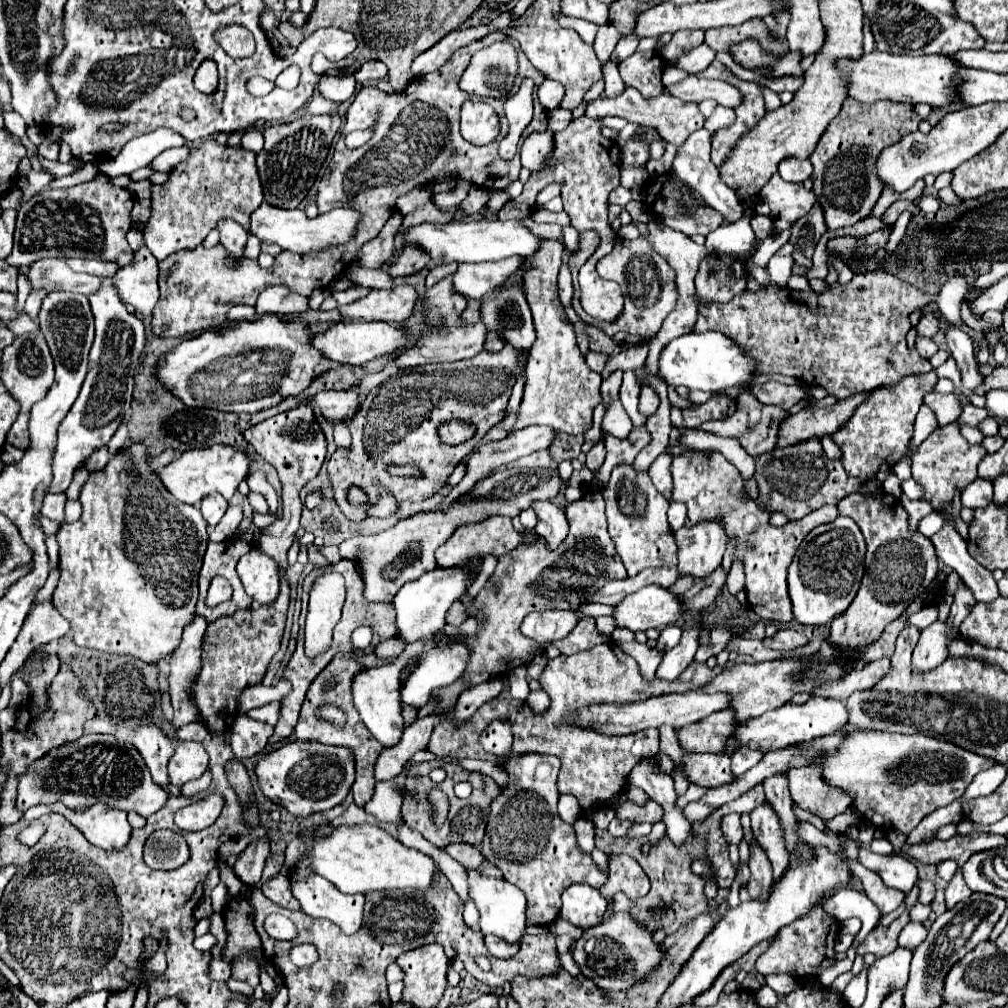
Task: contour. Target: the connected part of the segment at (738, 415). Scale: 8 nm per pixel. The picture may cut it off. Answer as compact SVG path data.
M742 392L738 396L738 410L724 418L724 420L710 420L710 422L704 422L702 426L698 426L700 430L704 432L712 432L712 434L718 434L718 436L726 436L726 438L736 438L740 442L740 446L750 454L750 456L760 456L764 452L770 452L774 446L776 446L776 440L778 440L778 422L782 422L784 418L788 416L786 410L778 408L778 406L764 406L760 404L752 392Z

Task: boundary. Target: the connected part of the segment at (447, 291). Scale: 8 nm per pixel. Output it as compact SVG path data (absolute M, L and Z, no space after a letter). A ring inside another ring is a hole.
M452 276L440 280L436 286L428 288L426 294L420 298L422 308L424 308L424 322L428 326L428 334L422 336L422 340L418 340L414 346L404 348L396 360L392 362L398 368L412 368L412 366L422 366L428 362L440 362L440 360L462 360L462 358L472 358L478 352L484 350L484 340L486 340L486 328L478 326L478 324L464 324L458 322L460 314L464 312L466 306L466 298L460 294L454 294L452 290Z

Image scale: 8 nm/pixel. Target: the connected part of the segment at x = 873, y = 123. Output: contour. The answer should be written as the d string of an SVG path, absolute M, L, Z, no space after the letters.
M852 98L842 102L838 116L830 122L816 150L810 154L810 162L814 166L814 194L824 208L824 218L830 230L852 226L870 216L870 210L884 188L882 182L878 182L878 174L874 174L878 154L886 146L900 142L902 136L918 130L922 120L924 118L914 112L914 106L904 102L884 100L870 106L854 102Z

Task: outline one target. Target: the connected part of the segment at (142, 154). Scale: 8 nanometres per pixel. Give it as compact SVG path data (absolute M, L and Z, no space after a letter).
M158 128L150 134L144 134L126 142L126 146L120 150L116 158L112 158L110 162L98 164L98 172L104 172L106 176L130 174L138 168L148 166L160 152L174 146L184 146L184 138L172 132L170 128Z

